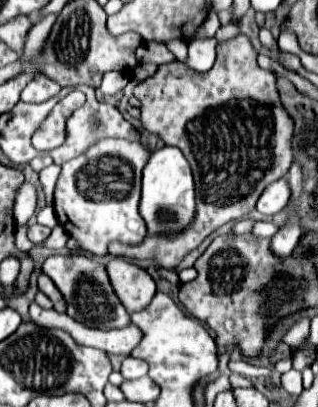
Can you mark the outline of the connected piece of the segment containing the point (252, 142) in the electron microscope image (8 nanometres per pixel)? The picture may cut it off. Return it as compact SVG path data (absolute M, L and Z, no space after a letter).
M238 34L236 38L218 44L218 56L216 64L208 72L196 72L182 62L174 60L170 64L158 66L158 70L140 82L134 88L134 96L140 94L140 122L142 128L150 134L156 134L164 144L176 146L182 150L186 160L190 162L190 168L194 172L196 182L196 224L184 236L178 236L176 240L160 240L154 236L146 236L136 246L126 246L122 242L108 244L108 252L112 256L128 256L146 260L152 258L166 270L176 270L180 260L200 246L200 242L212 234L216 228L230 220L240 220L246 214L250 214L256 206L256 200L264 192L266 186L286 176L290 164L292 164L292 118L284 110L280 102L280 94L276 88L276 76L270 70L264 70L256 62L256 50L248 36Z

